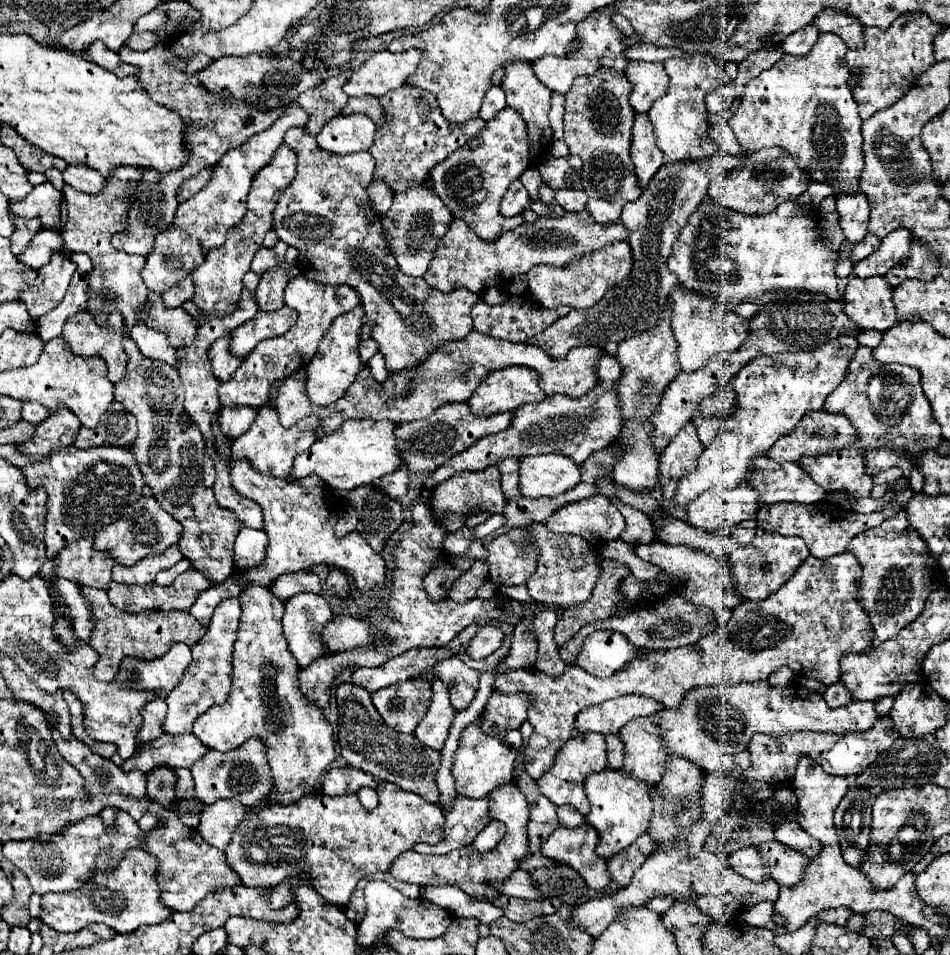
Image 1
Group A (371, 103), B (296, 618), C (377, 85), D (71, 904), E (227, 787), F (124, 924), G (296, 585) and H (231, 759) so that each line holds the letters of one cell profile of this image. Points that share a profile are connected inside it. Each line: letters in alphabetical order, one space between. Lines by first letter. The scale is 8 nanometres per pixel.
A
B
C
D F
E H
G

